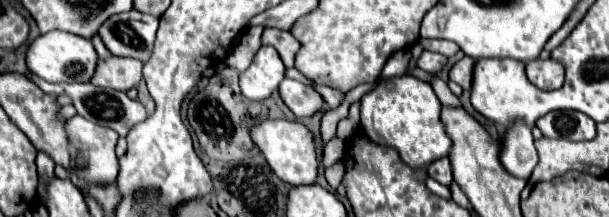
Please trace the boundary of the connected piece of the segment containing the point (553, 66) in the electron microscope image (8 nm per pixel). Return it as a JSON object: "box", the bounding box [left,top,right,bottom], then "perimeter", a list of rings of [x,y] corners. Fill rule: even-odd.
{"box":[526,60,564,90],"perimeter":[[[534,60],[526,64],[528,80],[542,90],[558,90],[564,84],[564,64],[558,60]]]}

